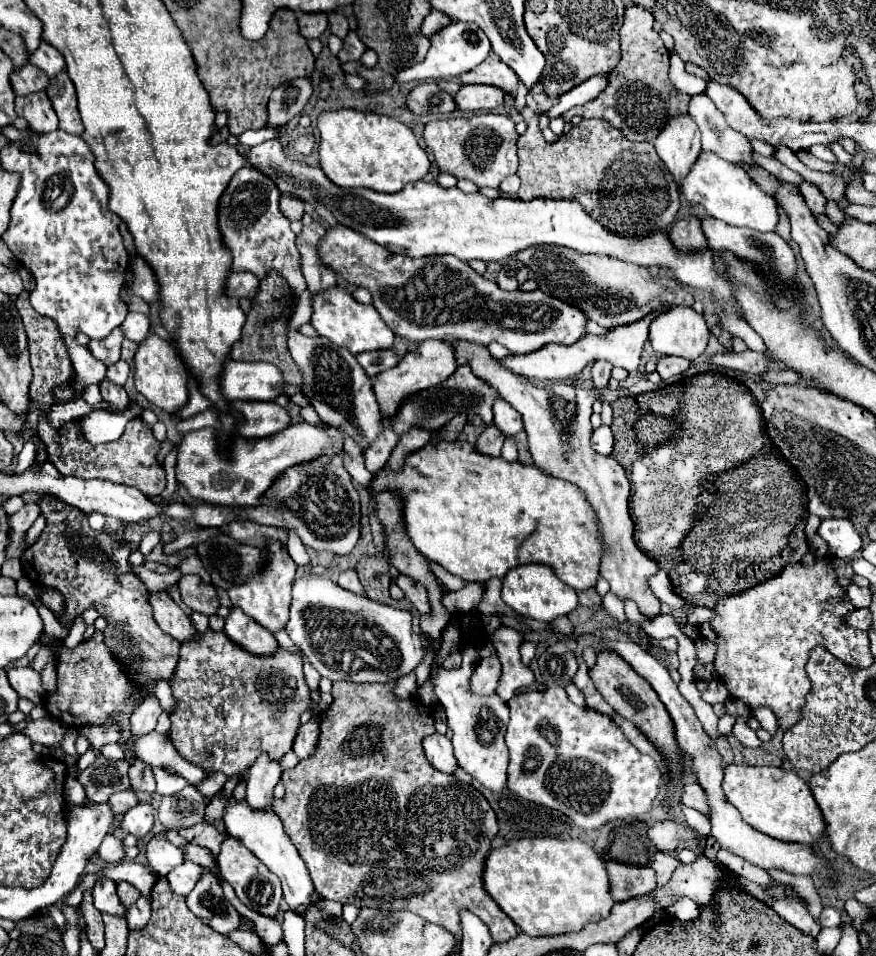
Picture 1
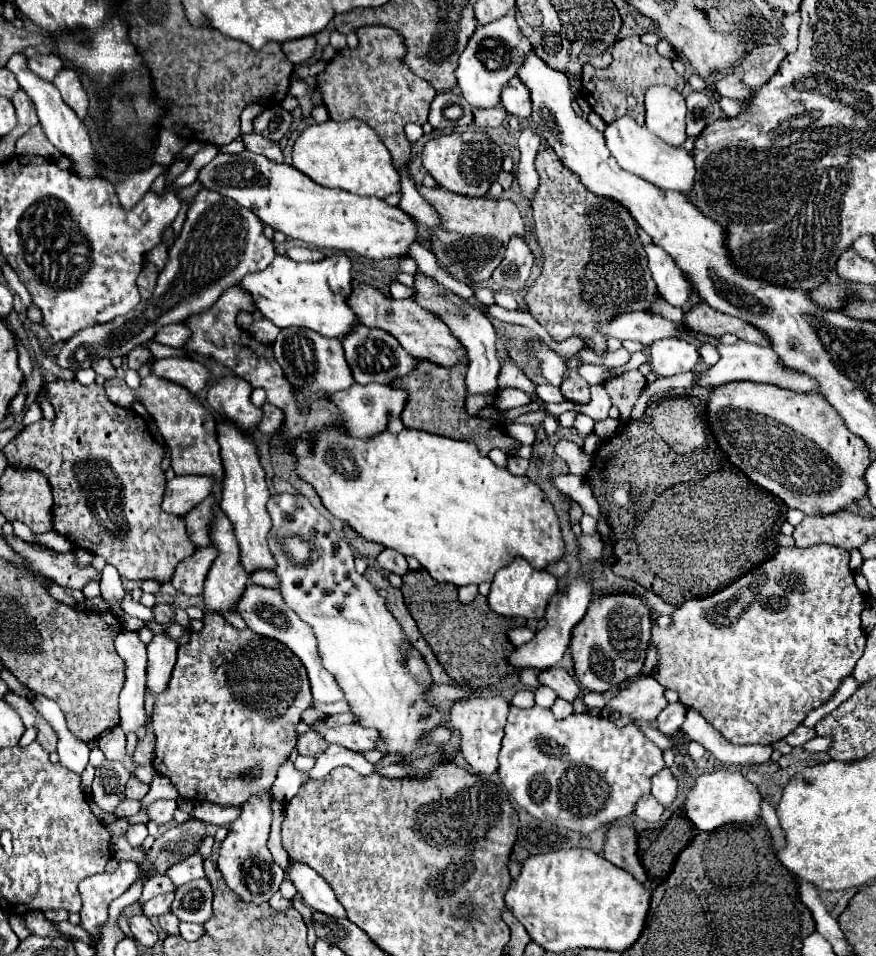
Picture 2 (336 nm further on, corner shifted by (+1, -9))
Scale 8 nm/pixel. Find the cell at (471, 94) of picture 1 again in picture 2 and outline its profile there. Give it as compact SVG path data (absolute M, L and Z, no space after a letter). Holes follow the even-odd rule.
M488 108L488 110L474 110L474 122L482 128L498 128L508 114L502 108Z

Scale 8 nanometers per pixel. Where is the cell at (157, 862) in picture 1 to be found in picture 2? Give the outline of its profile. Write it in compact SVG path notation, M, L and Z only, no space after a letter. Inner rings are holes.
M192 854L188 858L184 858L182 862L174 864L170 870L168 870L168 876L172 878L172 882L176 886L182 886L190 880L198 880L198 878L204 878L204 858L200 854Z

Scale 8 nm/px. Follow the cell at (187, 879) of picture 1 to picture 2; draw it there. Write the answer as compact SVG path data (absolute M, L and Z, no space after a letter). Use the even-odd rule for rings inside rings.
M160 894L160 896L152 898L152 900L148 900L148 902L142 906L144 916L146 916L146 918L152 918L152 916L156 918L156 916L166 914L166 912L170 910L172 900L174 900L174 894Z

